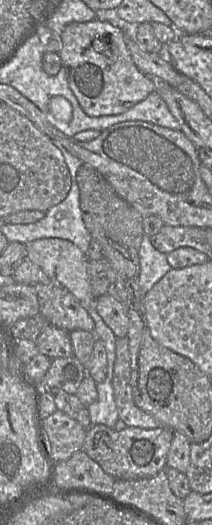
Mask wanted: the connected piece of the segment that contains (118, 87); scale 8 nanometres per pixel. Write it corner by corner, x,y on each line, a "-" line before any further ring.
94,19
89,22
67,24
61,34
59,56
62,65
67,70
69,87
88,116
100,117
122,114
155,91
153,79
140,72
135,66
125,43
124,31
118,25
112,25
108,21

